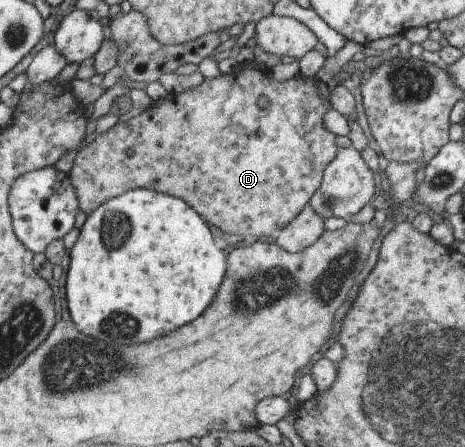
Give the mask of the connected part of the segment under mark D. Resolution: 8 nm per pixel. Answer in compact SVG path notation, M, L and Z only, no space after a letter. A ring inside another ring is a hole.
M251 61L242 62L228 74L223 74L216 78L205 78L199 85L191 87L191 89L186 89L178 94L167 95L165 98L152 103L140 115L96 136L89 145L78 150L75 165L69 173L76 187L81 211L89 215L114 197L137 188L147 188L170 196L175 195L177 199L187 199L187 203L207 223L211 223L222 233L233 233L233 235L241 235L241 237L243 235L249 235L249 237L275 236L308 203L313 192L319 187L323 170L335 157L338 147L333 143L335 136L323 127L323 114L327 108L331 107L328 99L318 92L315 81L295 76L282 83L271 82L264 77L265 73L267 74L267 69L260 64L255 64ZM259 97L266 97L267 99L267 106L263 107L263 109L257 105Z

